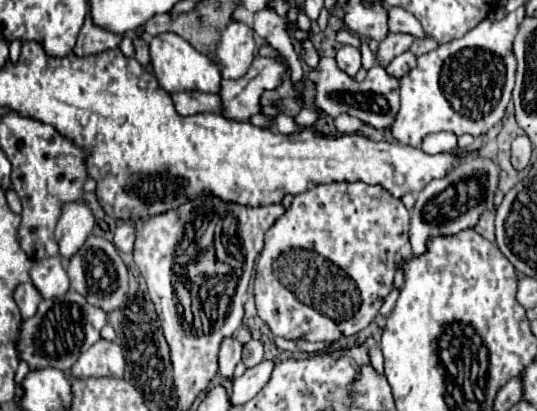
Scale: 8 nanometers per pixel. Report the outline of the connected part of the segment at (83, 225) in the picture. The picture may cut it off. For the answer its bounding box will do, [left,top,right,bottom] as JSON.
[55,201,95,261]

